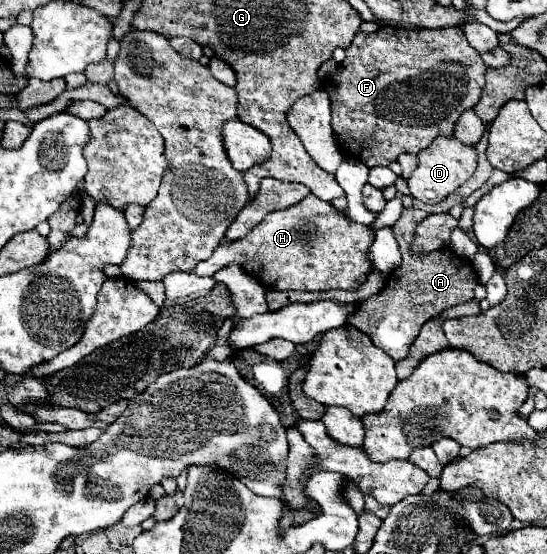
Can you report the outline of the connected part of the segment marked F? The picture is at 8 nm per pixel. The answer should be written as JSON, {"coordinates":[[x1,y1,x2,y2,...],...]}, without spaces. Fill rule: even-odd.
{"coordinates":[[382,27,374,33,358,33,350,49,346,49,346,59,338,65,336,73,324,77,318,87,330,97,332,131,338,137,352,137,352,141,340,145,342,155,346,159,358,159,366,167,376,167,390,165,402,153,420,153,436,137,452,135,456,119,478,103,484,89,484,71,486,65,480,53,470,47,460,27,420,31]]}

